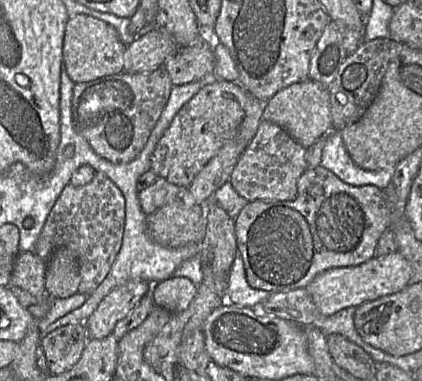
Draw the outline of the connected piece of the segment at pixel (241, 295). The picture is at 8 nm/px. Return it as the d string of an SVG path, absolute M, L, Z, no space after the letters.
M238 252L228 276L226 302L237 307L259 308L270 295L270 292L254 289L248 284L243 258Z

